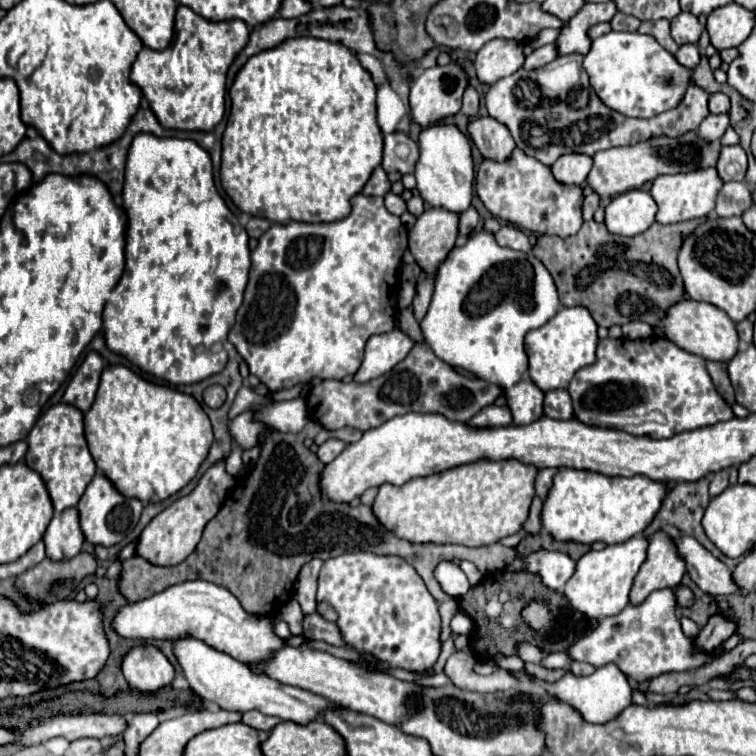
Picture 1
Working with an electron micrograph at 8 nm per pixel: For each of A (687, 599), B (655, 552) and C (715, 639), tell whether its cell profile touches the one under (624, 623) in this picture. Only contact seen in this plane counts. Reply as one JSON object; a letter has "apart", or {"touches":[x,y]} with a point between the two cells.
{"A":{"touches":[674,601]},"B":{"touches":[649,594]},"C":{"touches":[698,649]}}

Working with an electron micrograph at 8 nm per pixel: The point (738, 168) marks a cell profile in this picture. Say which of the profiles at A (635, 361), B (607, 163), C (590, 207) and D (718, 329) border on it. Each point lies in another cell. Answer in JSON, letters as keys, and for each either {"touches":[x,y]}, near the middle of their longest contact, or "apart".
{"A":"apart","B":{"touches":[718,158]},"C":"apart","D":"apart"}

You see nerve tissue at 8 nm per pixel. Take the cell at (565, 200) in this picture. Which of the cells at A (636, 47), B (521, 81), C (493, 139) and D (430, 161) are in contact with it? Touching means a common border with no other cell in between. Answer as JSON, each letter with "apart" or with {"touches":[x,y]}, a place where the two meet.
{"A":"apart","B":{"touches":[533,157]},"C":{"touches":[496,159]},"D":{"touches":[474,182]}}

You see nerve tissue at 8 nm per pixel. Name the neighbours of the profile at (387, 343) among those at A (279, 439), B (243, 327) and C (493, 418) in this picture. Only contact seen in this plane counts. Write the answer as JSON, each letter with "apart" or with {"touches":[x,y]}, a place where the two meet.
{"A":"apart","B":{"touches":[364,347]},"C":"apart"}

